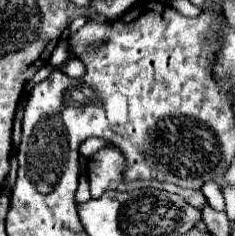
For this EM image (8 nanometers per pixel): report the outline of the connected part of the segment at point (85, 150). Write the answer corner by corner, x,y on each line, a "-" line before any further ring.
87,138
81,146
79,146
79,152
81,156
93,156
97,150
101,150
103,146
109,146
109,142
105,142
103,138

